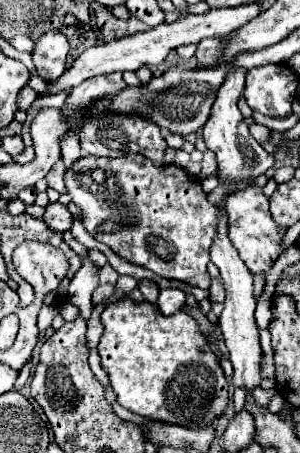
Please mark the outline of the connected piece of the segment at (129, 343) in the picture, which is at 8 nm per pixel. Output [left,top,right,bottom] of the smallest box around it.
[97,299,229,429]

